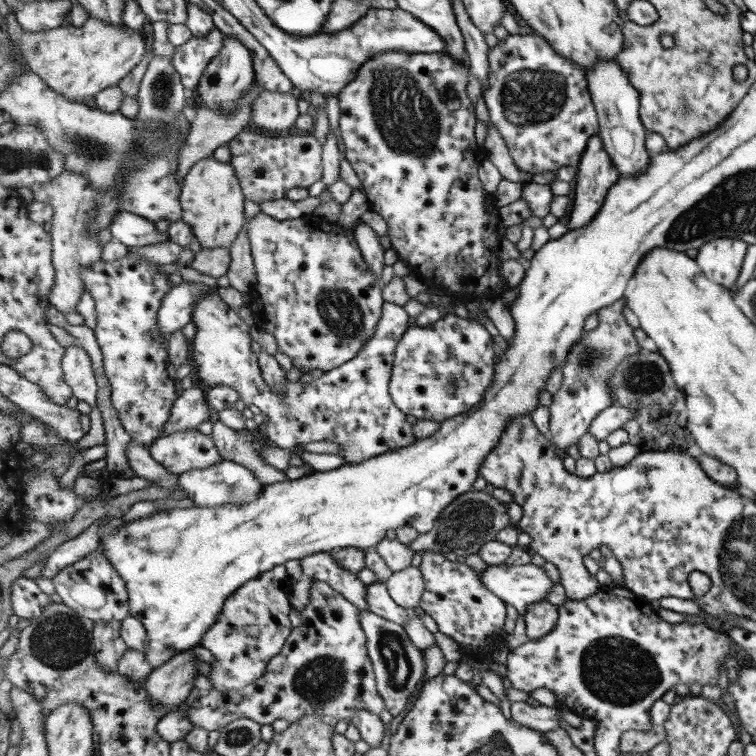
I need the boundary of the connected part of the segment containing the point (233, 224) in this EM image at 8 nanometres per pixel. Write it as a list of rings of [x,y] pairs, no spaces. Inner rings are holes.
[[[213,157],[197,162],[187,173],[180,198],[183,207],[182,220],[192,226],[202,248],[226,248],[230,251],[246,226],[246,195],[231,162],[219,162]]]

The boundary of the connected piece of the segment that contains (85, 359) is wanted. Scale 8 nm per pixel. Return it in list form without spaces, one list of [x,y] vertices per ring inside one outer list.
[[[77,343],[67,347],[62,367],[65,380],[73,389],[74,396],[85,401],[90,408],[95,407],[98,404],[99,385],[87,350]]]

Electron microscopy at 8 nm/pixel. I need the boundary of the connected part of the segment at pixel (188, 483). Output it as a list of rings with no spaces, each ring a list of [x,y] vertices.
[[[224,460],[219,464],[214,464],[210,468],[195,468],[180,475],[180,484],[185,496],[194,502],[195,506],[217,507],[222,504],[249,504],[260,497],[264,491],[264,484],[253,474],[253,471],[238,462]]]

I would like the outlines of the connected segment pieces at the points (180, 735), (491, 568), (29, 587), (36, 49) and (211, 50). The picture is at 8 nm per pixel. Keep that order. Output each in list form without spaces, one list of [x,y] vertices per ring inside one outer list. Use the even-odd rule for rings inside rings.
[[[196,687],[191,690],[191,696],[185,700],[175,712],[171,711],[167,713],[158,722],[159,734],[167,740],[167,742],[173,743],[178,740],[186,740],[186,736],[190,733],[196,725],[188,718],[188,710],[192,703],[199,699],[199,693],[201,693]]]
[[[530,563],[524,566],[509,567],[505,566],[505,564],[489,565],[484,571],[481,571],[480,577],[491,593],[497,595],[498,598],[501,598],[506,604],[511,605],[516,610],[516,619],[520,615],[524,616],[529,606],[535,602],[543,601],[553,586],[560,584],[560,582],[553,584],[543,568],[533,566]]]
[[[19,577],[12,587],[12,606],[22,618],[37,618],[52,604],[51,598],[39,588],[35,578]]]
[[[15,12],[7,16],[8,33],[11,40],[23,50],[23,56],[28,64],[43,81],[55,92],[66,96],[73,102],[84,103],[85,98],[98,96],[101,91],[118,86],[123,78],[127,77],[135,67],[143,61],[147,55],[147,44],[139,30],[120,24],[111,24],[98,18],[93,18],[87,13],[87,20],[82,27],[75,27],[72,24],[65,24],[53,30],[41,32],[27,32],[18,22]]]
[[[217,26],[205,38],[191,38],[187,44],[176,48],[173,66],[181,76],[188,93],[197,93],[199,82],[206,74],[207,67],[221,54],[225,47],[226,34]]]

